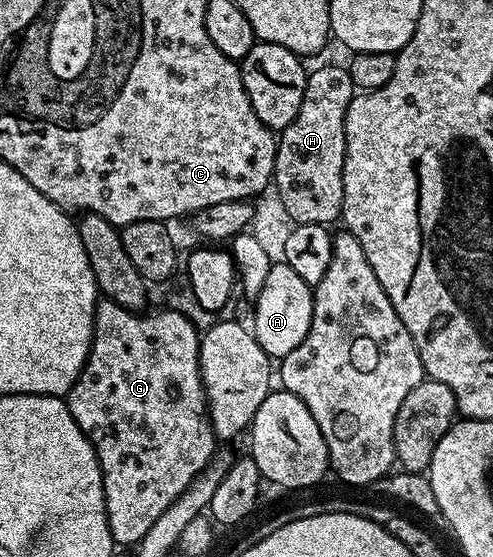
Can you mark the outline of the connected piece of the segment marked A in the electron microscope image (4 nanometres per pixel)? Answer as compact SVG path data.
M274 263L267 271L263 291L255 299L251 332L259 347L270 359L280 359L291 355L307 335L313 318L313 289L303 283L303 278L284 263Z

